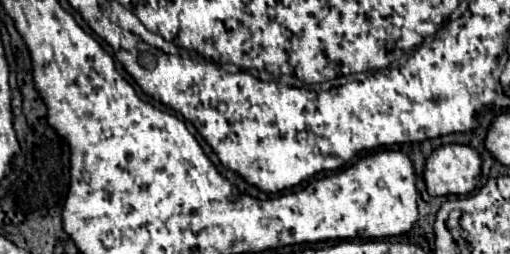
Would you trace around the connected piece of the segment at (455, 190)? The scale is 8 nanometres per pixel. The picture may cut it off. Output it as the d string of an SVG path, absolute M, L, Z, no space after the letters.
M448 144L436 148L424 166L424 182L430 196L468 194L480 178L480 156L470 146Z

